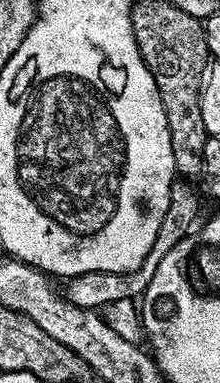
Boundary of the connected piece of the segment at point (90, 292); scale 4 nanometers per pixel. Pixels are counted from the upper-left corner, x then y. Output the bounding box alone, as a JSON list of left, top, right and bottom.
[64,181,199,311]

